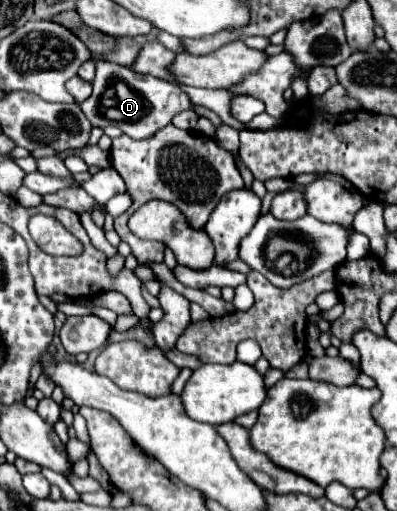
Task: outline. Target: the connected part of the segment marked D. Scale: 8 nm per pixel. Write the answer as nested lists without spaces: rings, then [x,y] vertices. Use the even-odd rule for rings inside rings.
[[[96,61],[96,79],[92,85],[94,91],[90,99],[80,103],[92,127],[104,129],[108,125],[114,125],[122,129],[122,133],[130,135],[132,139],[146,139],[154,135],[158,129],[166,127],[176,113],[182,111],[182,105],[190,103],[188,95],[184,95],[178,87],[158,77],[134,73],[128,67],[108,63],[108,61]]]

